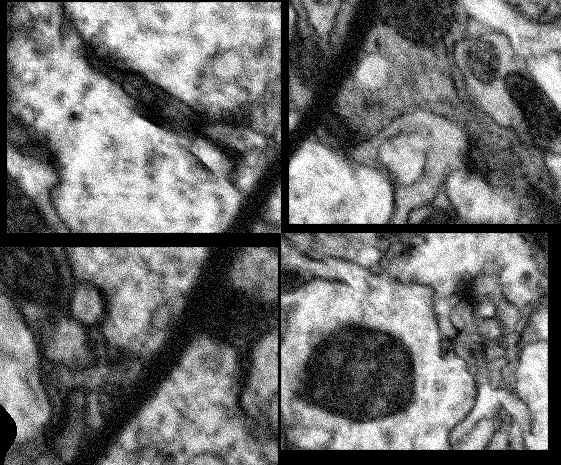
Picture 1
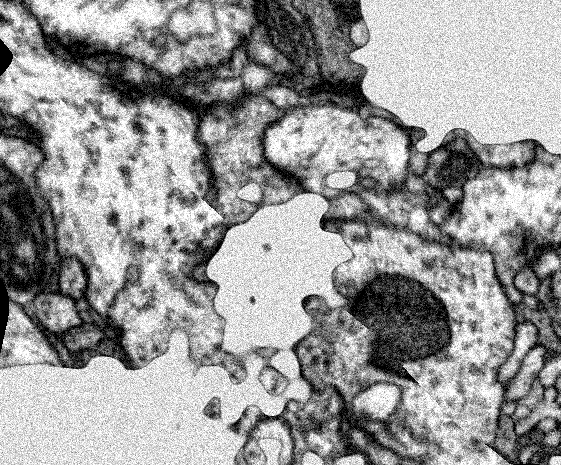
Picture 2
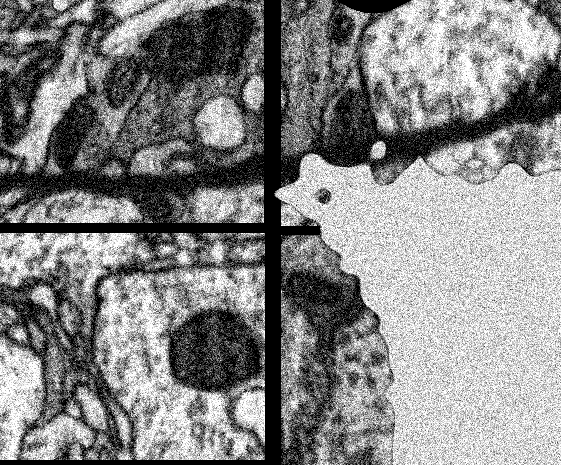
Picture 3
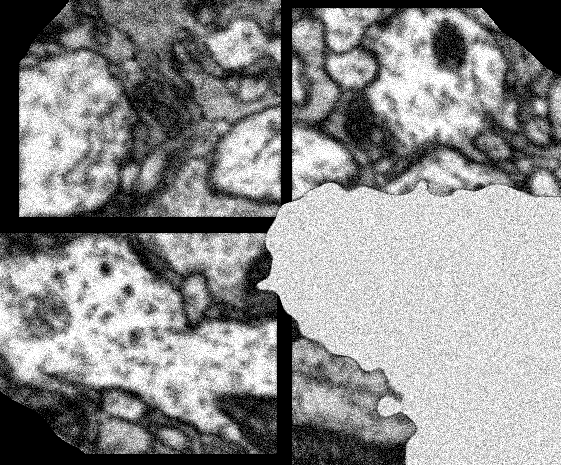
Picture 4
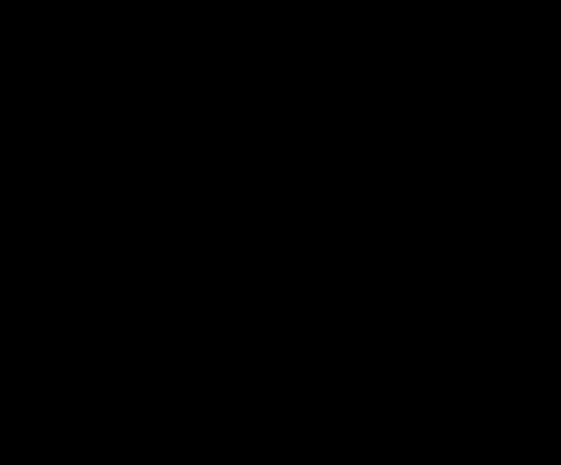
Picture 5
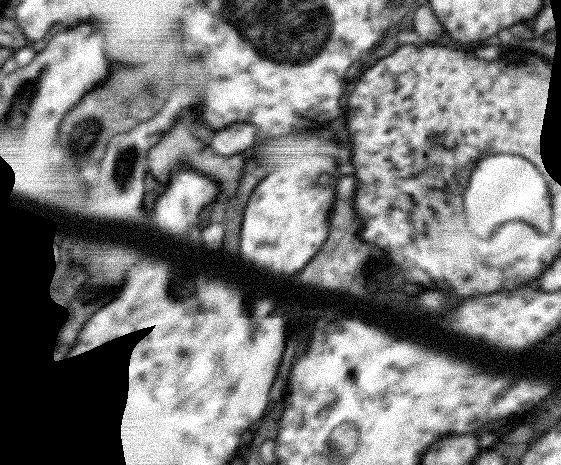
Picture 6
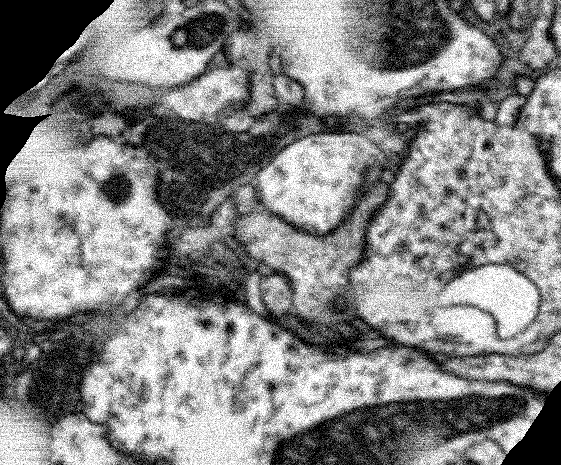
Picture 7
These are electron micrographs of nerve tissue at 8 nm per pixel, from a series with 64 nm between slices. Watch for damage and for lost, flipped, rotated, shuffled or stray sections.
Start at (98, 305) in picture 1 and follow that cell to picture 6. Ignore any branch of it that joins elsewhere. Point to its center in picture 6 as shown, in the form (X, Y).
(447, 456)

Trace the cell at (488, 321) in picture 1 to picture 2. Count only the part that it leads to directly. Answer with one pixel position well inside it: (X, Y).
(560, 283)

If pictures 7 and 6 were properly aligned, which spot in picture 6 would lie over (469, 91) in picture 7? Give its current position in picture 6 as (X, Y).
(384, 37)

